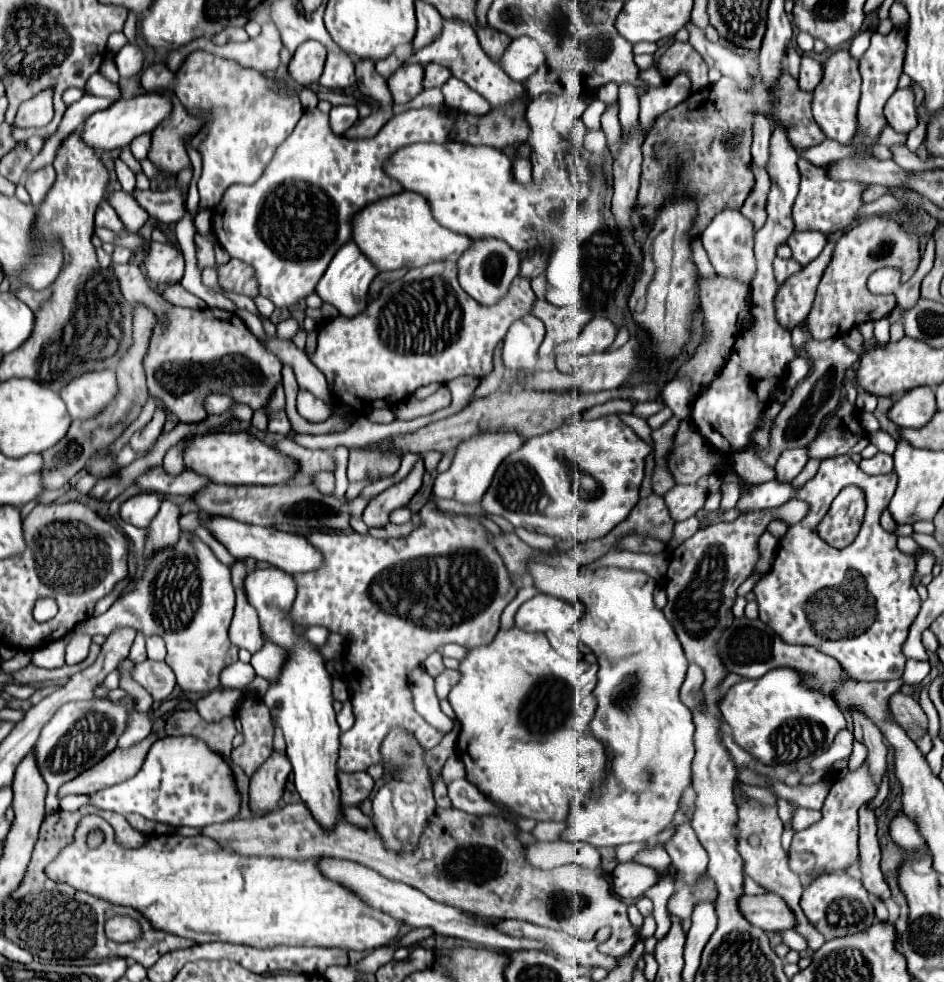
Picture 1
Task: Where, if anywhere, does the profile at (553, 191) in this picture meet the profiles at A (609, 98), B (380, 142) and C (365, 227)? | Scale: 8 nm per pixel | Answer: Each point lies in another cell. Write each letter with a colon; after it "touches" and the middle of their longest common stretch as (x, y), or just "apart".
A: apart
B: touches (403, 147)
C: touches (435, 217)

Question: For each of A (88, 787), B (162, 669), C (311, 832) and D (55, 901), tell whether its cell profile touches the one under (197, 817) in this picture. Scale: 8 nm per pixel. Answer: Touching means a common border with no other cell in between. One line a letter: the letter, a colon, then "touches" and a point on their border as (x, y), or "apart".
A: touches (130, 777)
B: apart
C: touches (219, 822)
D: touches (107, 810)

